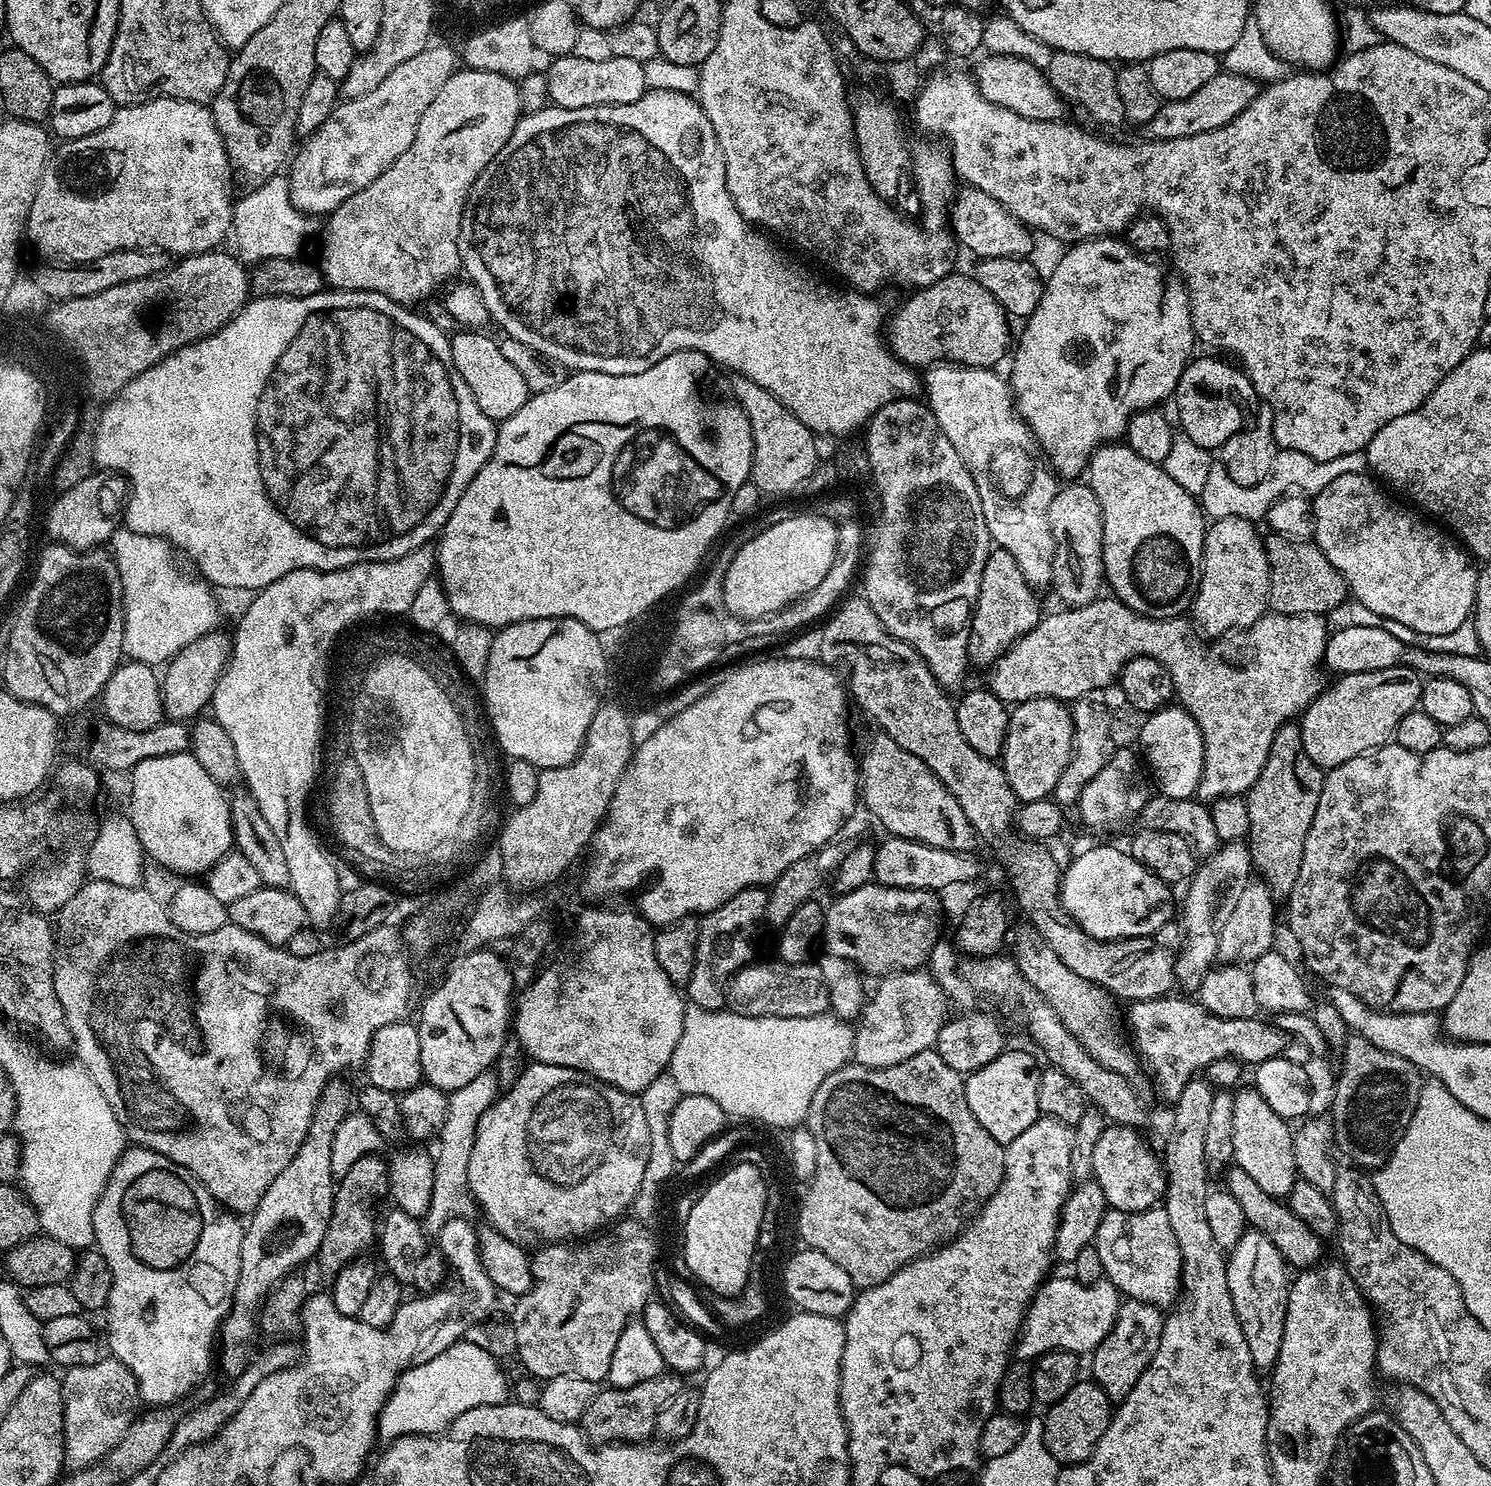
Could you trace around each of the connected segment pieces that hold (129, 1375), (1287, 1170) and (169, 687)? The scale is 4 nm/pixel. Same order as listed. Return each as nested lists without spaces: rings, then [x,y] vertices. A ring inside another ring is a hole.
[[[101,1358],[90,1366],[69,1368],[63,1375],[64,1463],[72,1470],[91,1468],[109,1456],[130,1430],[138,1416],[136,1407],[142,1404],[140,1391],[134,1374],[115,1358]]]
[[[1241,1087],[1234,1095],[1234,1164],[1246,1170],[1258,1187],[1275,1198],[1287,1198],[1298,1179],[1294,1150],[1293,1129],[1289,1121],[1270,1108],[1255,1087]]]
[[[208,632],[202,638],[195,639],[168,662],[164,670],[166,672],[163,671],[161,677],[161,692],[165,715],[169,719],[193,719],[203,707],[205,709],[211,703],[216,682],[231,656],[231,637],[223,632]]]

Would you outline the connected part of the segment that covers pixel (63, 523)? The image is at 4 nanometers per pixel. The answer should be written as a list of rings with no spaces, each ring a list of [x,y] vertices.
[[[96,470],[91,474],[85,474],[74,486],[63,489],[60,497],[48,508],[48,532],[51,539],[58,544],[65,544],[68,548],[87,550],[103,545],[111,541],[112,531],[118,526],[122,513],[126,507],[126,480],[119,474],[113,474],[107,470]]]

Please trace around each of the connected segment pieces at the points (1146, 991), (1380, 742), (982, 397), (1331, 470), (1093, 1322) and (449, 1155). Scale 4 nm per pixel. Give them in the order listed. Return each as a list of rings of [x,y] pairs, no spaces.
[[[1019,839],[1005,842],[1004,868],[1012,875],[1016,900],[1028,911],[1028,916],[1036,927],[1033,929],[1052,947],[1063,964],[1070,966],[1070,970],[1074,970],[1091,984],[1105,988],[1121,1001],[1158,1000],[1169,995],[1175,989],[1172,987],[1177,987],[1176,962],[1171,951],[1153,942],[1137,943],[1136,940],[1126,940],[1112,943],[1093,940],[1091,936],[1081,932],[1060,904],[1061,865],[1056,865],[1055,858],[1043,848],[1043,843],[1035,839]]]
[[[1394,667],[1384,670],[1373,670],[1370,673],[1346,673],[1334,679],[1332,685],[1325,687],[1319,696],[1308,703],[1299,717],[1302,746],[1306,746],[1306,755],[1322,770],[1342,766],[1342,762],[1350,762],[1350,758],[1358,758],[1362,754],[1372,752],[1389,743],[1396,735],[1398,722],[1406,718],[1406,714],[1417,711],[1420,703],[1422,680],[1415,670],[1405,667]]]
[[[951,362],[933,363],[927,369],[927,372],[928,377],[925,380],[923,377],[922,380],[922,392],[924,388],[925,394],[928,395],[926,397],[928,409],[934,414],[938,426],[942,426],[942,434],[946,434],[946,438],[950,438],[950,446],[954,446],[954,450],[958,450],[966,470],[970,470],[970,474],[974,478],[974,486],[978,490],[978,498],[982,502],[982,514],[986,518],[986,526],[992,535],[993,545],[998,548],[1004,548],[1014,557],[1014,562],[1018,562],[1018,570],[1022,570],[1022,578],[1026,578],[1026,582],[1033,590],[1041,590],[1040,588],[1045,588],[1045,590],[1051,589],[1052,575],[1054,574],[1054,534],[1050,530],[1048,511],[1050,510],[1050,502],[1054,498],[1058,487],[1058,480],[1051,467],[1046,463],[1045,457],[1038,451],[1036,436],[1030,431],[1027,424],[1024,423],[1019,412],[1016,411],[1016,401],[1012,395],[1009,381],[1005,377],[1003,380],[998,374],[999,371],[991,368],[968,368],[965,364],[954,364]]]
[[[1280,448],[1275,453],[1268,476],[1264,481],[1258,482],[1257,485],[1246,486],[1245,488],[1238,486],[1230,480],[1226,470],[1219,466],[1213,466],[1209,471],[1209,477],[1206,478],[1206,484],[1198,495],[1198,503],[1205,517],[1212,520],[1237,516],[1243,520],[1260,522],[1267,517],[1272,504],[1276,500],[1282,499],[1283,496],[1315,494],[1326,486],[1330,486],[1330,482],[1334,482],[1334,478],[1351,472],[1364,472],[1367,468],[1368,457],[1364,452],[1342,454],[1338,458],[1330,458],[1329,460],[1315,460],[1298,450]]]
[[[1075,1278],[1052,1279],[1045,1279],[1028,1308],[1014,1345],[1016,1360],[1032,1362],[1054,1351],[1091,1354],[1104,1341],[1106,1334],[1110,1334],[1118,1318],[1122,1294],[1107,1279],[1094,1284],[1083,1284]]]
[[[489,1070],[478,1074],[478,1078],[466,1082],[466,1086],[454,1090],[448,1096],[448,1109],[443,1116],[444,1124],[438,1133],[440,1149],[434,1152],[433,1190],[427,1197],[428,1213],[424,1212],[422,1216],[422,1228],[425,1233],[439,1233],[440,1228],[446,1226],[449,1216],[458,1216],[465,1211],[463,1208],[464,1196],[466,1200],[468,1192],[468,1151],[474,1146],[478,1122],[488,1107],[498,1099],[500,1087],[502,1088],[502,1084],[497,1073]]]

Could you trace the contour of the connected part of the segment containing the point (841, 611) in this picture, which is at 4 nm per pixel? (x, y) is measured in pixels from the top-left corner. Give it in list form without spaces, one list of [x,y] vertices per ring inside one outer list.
[[[863,598],[851,600],[845,599],[827,617],[824,629],[820,632],[820,656],[819,659],[829,666],[848,663],[848,676],[846,672],[846,687],[851,699],[868,716],[876,719],[876,724],[883,735],[894,738],[902,750],[922,758],[937,778],[958,798],[958,806],[966,814],[970,826],[974,826],[977,837],[992,840],[1000,836],[1004,828],[1013,827],[1014,817],[1018,811],[1018,801],[1010,782],[1006,778],[1003,767],[993,757],[978,754],[970,742],[966,742],[962,730],[958,730],[958,718],[956,717],[956,705],[953,697],[930,674],[923,658],[916,653],[906,642],[902,642],[896,636],[891,636],[884,628],[882,622],[874,614],[874,610]]]

